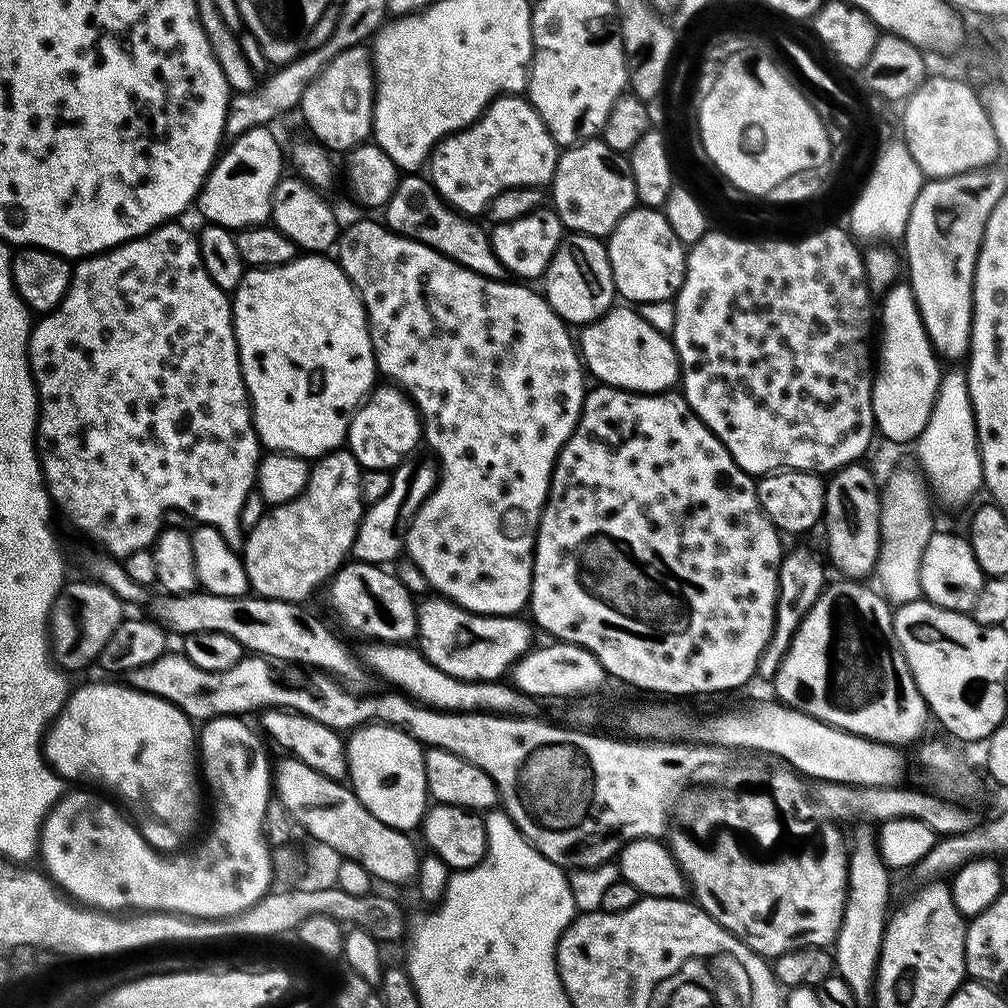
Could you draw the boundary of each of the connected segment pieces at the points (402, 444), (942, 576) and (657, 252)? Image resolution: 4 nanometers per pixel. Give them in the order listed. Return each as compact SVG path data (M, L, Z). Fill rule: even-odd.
M396 386L380 387L373 387L368 393L364 403L352 415L348 427L347 451L364 470L395 469L401 460L417 451L416 443L419 445L422 440L420 414L407 392Z
M933 531L926 542L922 562L920 563L920 591L923 599L943 608L965 614L975 609L978 598L984 589L986 577L974 558L974 550L963 535L955 536L952 532Z
M637 206L627 212L607 237L606 247L617 293L639 306L646 302L672 300L684 281L685 245L670 230L663 211Z

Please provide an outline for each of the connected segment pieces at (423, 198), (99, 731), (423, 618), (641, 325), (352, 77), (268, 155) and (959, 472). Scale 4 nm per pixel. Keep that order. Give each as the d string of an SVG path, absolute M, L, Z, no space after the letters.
M404 174L399 177L392 197L382 208L383 223L400 236L417 240L438 250L443 256L448 256L454 262L461 264L463 268L474 270L491 280L505 279L506 273L502 262L498 262L492 249L491 235L487 231L483 232L476 225L475 219L445 204L444 199L433 188L431 179L421 176Z
M127 683L84 684L65 700L64 709L48 729L43 743L44 758L49 768L65 782L89 780L117 792L132 811L131 819L145 843L158 852L172 854L195 830L196 819L200 816L202 784L198 779L198 732L188 720L191 720L189 713L175 708L169 700L139 692Z
M439 594L429 595L429 600L419 601L416 627L418 647L426 659L438 670L456 680L487 680L495 682L533 647L534 628L527 619L516 616L480 616L468 612Z
M630 306L610 308L603 316L581 329L581 336L578 336L578 346L581 357L587 371L599 379L599 383L611 388L620 388L624 391L640 393L660 393L673 389L681 379L680 360L677 358L676 348L671 339L654 327L650 326L640 316L637 309Z
M364 46L348 48L325 65L322 74L310 82L306 94L300 100L299 111L304 112L304 120L313 137L329 150L344 148L351 150L365 143L372 136L372 107L376 101L376 77L372 70L372 57Z
M268 126L246 130L246 134L235 137L232 145L219 153L198 197L198 208L200 204L200 212L207 223L239 230L263 225L271 217L272 195L276 183L282 179L280 167L286 164L285 157L284 160L280 157L280 144L272 130Z
M952 366L940 377L938 394L934 398L934 406L926 426L922 430L920 439L915 441L916 456L920 459L918 468L926 477L931 491L936 492L935 499L945 504L948 508L960 508L968 504L984 488L984 471L982 470L982 458L980 457L980 441L976 438L976 415L972 409L972 399L968 389L968 373L963 367Z

